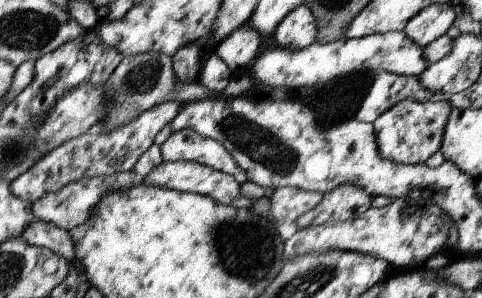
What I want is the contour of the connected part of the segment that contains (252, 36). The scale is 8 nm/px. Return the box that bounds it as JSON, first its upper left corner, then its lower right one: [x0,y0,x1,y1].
[213,23,260,71]

